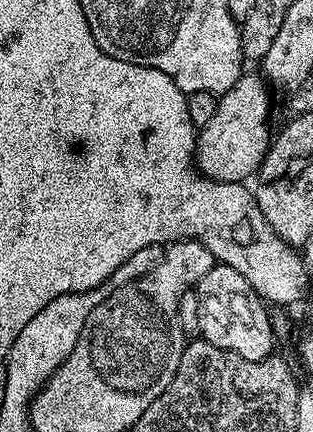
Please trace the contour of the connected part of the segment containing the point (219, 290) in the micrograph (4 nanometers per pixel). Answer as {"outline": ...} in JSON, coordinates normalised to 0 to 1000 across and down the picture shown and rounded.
{"outline":[[[709,611],[687,613],[620,662],[617,697],[645,789],[757,815],[757,824],[783,824],[783,833],[847,833],[882,817],[885,785],[866,755],[869,729],[853,727],[856,711],[815,678],[796,648],[770,639],[770,630]]]}

